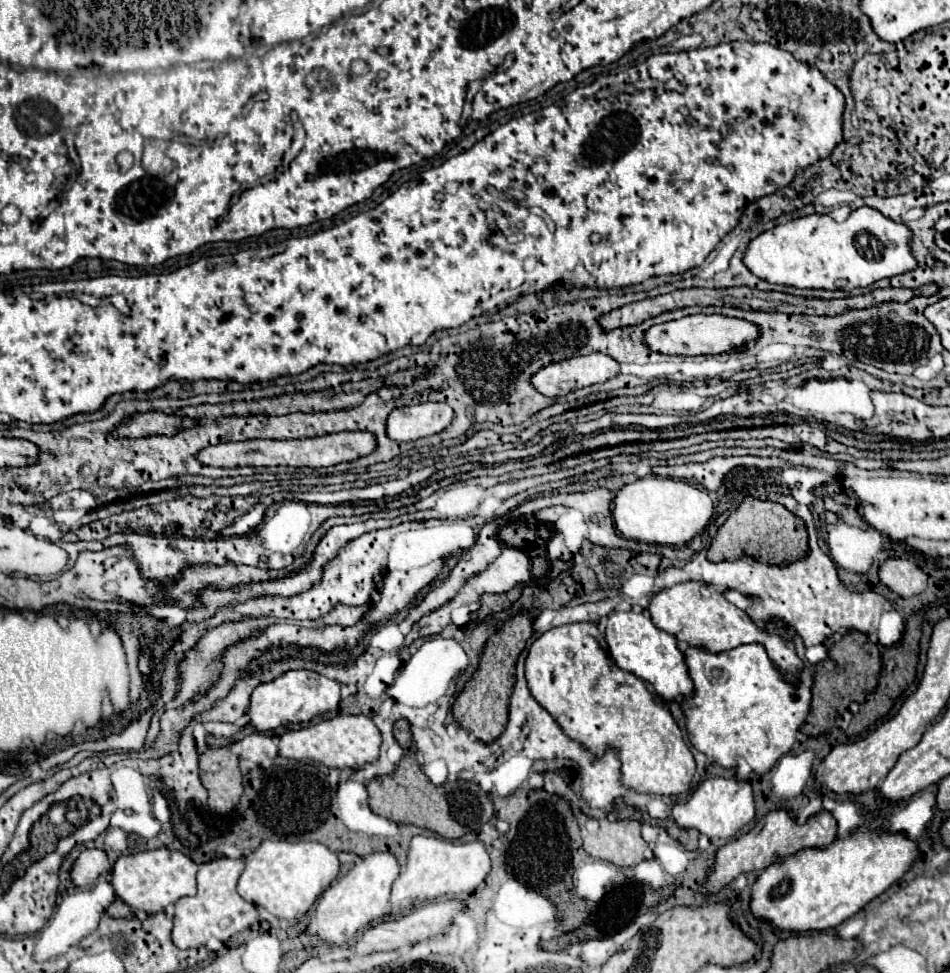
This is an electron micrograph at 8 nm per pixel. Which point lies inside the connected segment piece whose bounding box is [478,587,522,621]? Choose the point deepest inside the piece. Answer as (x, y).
(490, 603)

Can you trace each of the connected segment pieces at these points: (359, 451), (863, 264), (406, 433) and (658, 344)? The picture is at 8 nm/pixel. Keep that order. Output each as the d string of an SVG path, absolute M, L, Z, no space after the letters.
M342 431L330 433L322 437L310 439L290 439L290 441L242 441L242 443L220 443L214 447L206 447L198 453L198 459L210 467L236 467L236 465L254 465L254 467L272 467L272 465L288 465L288 467L330 467L346 461L360 459L364 455L374 453L376 435L368 431Z
M870 207L852 211L844 223L836 223L830 215L814 213L778 225L752 239L744 263L756 277L766 279L768 283L798 289L852 291L916 269L918 261L912 257L910 239L912 231L906 225L892 221Z
M420 403L394 409L388 417L388 437L396 441L416 441L444 431L454 417L454 409L444 403Z
M688 315L678 321L654 325L646 331L644 341L650 349L666 355L720 355L730 353L730 349L740 349L750 341L756 341L760 337L760 327L744 321L744 319L732 319L724 315Z

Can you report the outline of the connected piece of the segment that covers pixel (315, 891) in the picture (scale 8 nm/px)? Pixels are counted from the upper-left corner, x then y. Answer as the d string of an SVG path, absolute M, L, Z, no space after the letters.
M262 841L246 861L246 869L238 881L238 893L258 909L264 921L274 927L288 929L306 915L322 891L338 877L338 871L340 863L336 853L322 843Z

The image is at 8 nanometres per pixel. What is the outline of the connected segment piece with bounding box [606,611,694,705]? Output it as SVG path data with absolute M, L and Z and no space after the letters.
M612 611L608 615L608 627L606 627L606 643L610 649L612 659L616 665L628 673L634 673L636 677L644 679L652 685L654 693L666 701L666 703L678 703L682 705L684 699L690 699L694 693L694 683L688 675L684 653L678 649L676 637L670 633L658 629L648 613L622 613Z

